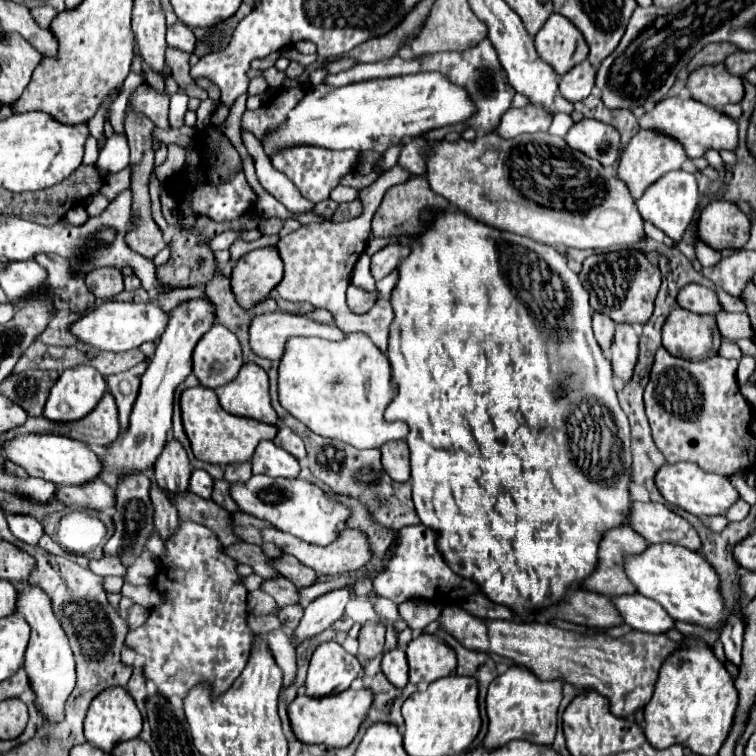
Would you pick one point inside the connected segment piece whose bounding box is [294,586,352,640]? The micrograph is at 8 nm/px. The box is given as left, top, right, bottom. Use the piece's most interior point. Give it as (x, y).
(326, 609)

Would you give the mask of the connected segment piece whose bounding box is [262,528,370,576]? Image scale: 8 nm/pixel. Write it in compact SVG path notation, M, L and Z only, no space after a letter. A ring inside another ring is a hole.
M264 528L262 538L266 542L274 542L282 552L296 556L302 564L306 564L308 568L312 568L320 576L334 576L334 574L342 574L342 572L352 572L352 570L364 566L370 560L370 550L368 550L366 536L360 530L352 530L352 528L342 528L336 534L336 540L330 542L328 546L316 546L316 544L302 542L302 540L298 540L294 536L288 536L288 534L284 534L276 528Z

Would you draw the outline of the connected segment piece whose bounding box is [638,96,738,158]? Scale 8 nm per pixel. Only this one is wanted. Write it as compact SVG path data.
M664 98L660 104L656 104L650 112L646 112L640 120L640 128L648 130L660 130L668 132L670 136L676 136L690 158L700 158L708 150L730 150L734 152L738 148L738 124L730 116L726 116L722 110L710 108L694 98Z

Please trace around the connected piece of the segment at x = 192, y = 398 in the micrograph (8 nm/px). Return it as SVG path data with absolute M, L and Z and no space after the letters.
M204 386L196 388L186 388L180 396L180 408L182 408L182 422L184 430L188 434L188 440L192 444L192 452L198 460L210 462L210 464L240 464L248 462L254 454L254 448L262 440L274 440L278 428L274 424L266 424L254 418L244 418L244 416L234 416L226 412L214 390L208 390Z

